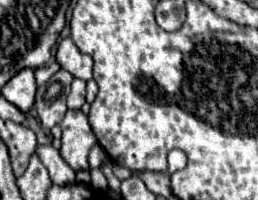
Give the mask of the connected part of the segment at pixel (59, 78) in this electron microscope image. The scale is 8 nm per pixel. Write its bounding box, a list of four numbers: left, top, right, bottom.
[35,69,73,129]

